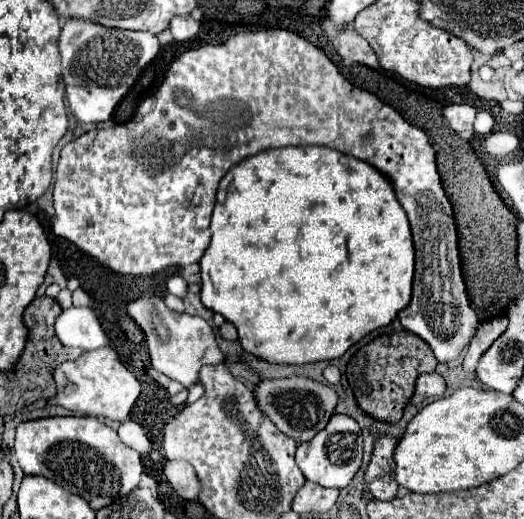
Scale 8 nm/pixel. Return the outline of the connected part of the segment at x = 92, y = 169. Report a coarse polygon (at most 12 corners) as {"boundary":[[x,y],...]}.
{"boundary":[[287,29],[175,59],[57,163],[53,231],[121,275],[197,263],[243,157],[377,167],[415,243],[399,313],[479,327],[425,131]]}

